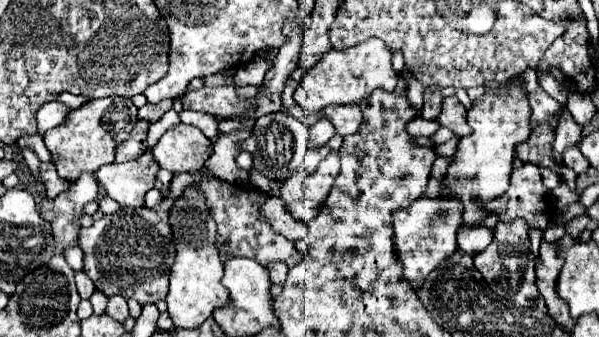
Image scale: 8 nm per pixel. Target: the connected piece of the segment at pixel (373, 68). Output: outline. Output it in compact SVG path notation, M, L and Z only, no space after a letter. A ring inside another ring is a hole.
M370 38L346 50L328 50L318 64L304 72L294 98L304 110L322 110L328 104L360 104L376 88L394 90L400 74L392 68L390 48L380 38Z

